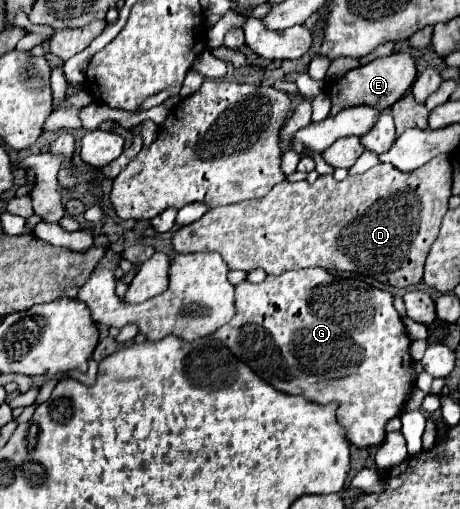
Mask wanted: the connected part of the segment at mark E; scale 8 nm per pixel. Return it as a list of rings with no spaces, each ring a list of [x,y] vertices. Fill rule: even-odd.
[[[396,52],[392,56],[386,56],[386,58],[376,58],[366,66],[350,70],[344,78],[334,82],[334,86],[330,90],[330,98],[332,98],[330,114],[334,116],[344,108],[362,106],[362,104],[372,106],[376,110],[388,110],[408,92],[414,78],[416,78],[416,64],[414,64],[414,58],[410,54]]]

